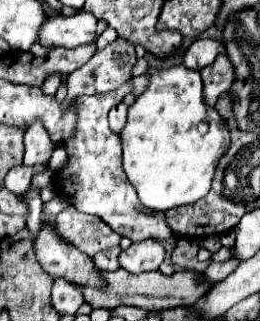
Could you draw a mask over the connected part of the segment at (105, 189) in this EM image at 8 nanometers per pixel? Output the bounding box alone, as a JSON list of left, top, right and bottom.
[52,82,176,242]

